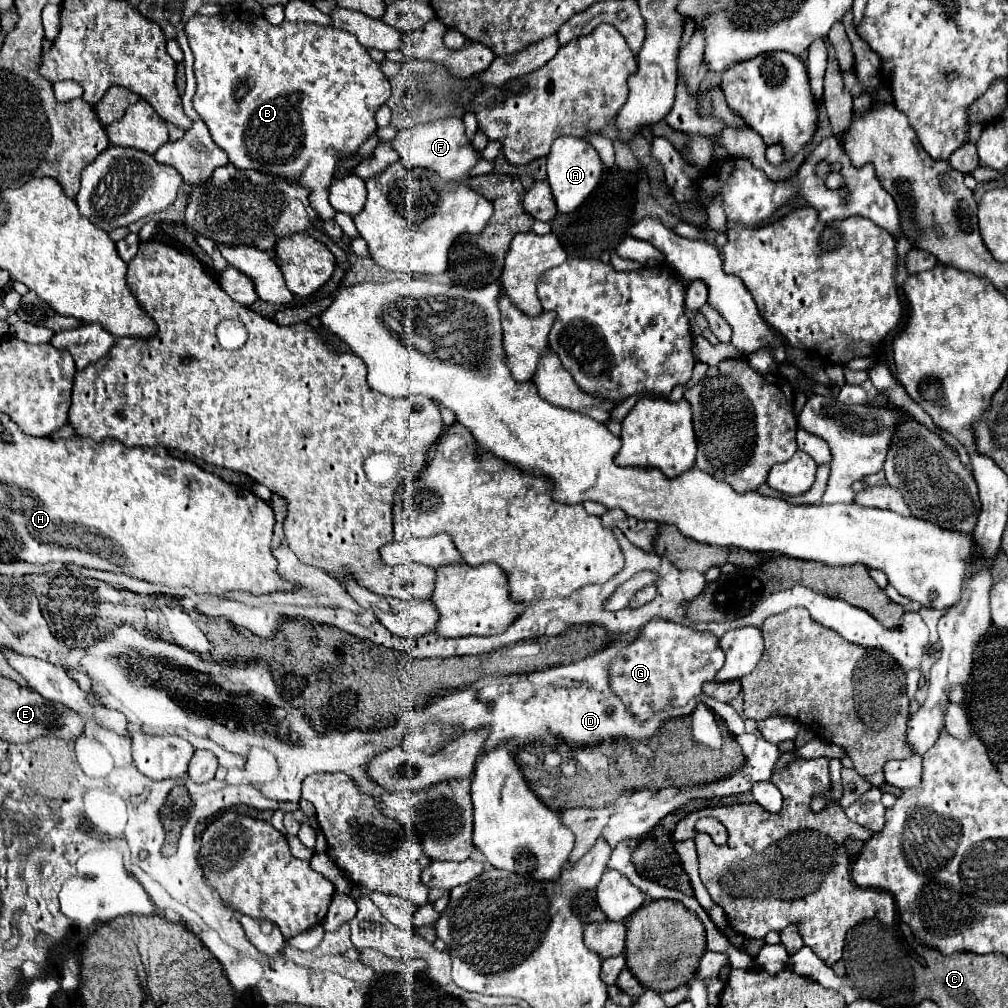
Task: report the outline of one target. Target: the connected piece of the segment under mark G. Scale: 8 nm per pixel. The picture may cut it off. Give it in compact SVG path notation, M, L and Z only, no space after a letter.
M655 616L647 620L639 636L609 662L609 686L617 698L625 702L629 714L635 716L637 722L645 722L663 708L685 706L691 698L701 694L703 684L715 678L723 662L725 654L715 634L697 632Z

